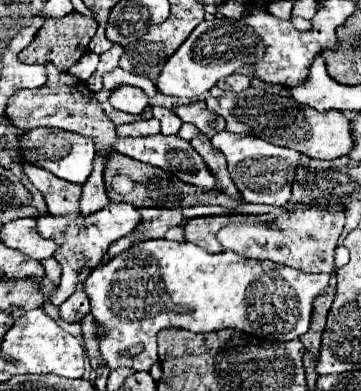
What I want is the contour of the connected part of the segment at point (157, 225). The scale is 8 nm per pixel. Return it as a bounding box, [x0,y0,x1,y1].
[108,208,184,256]

